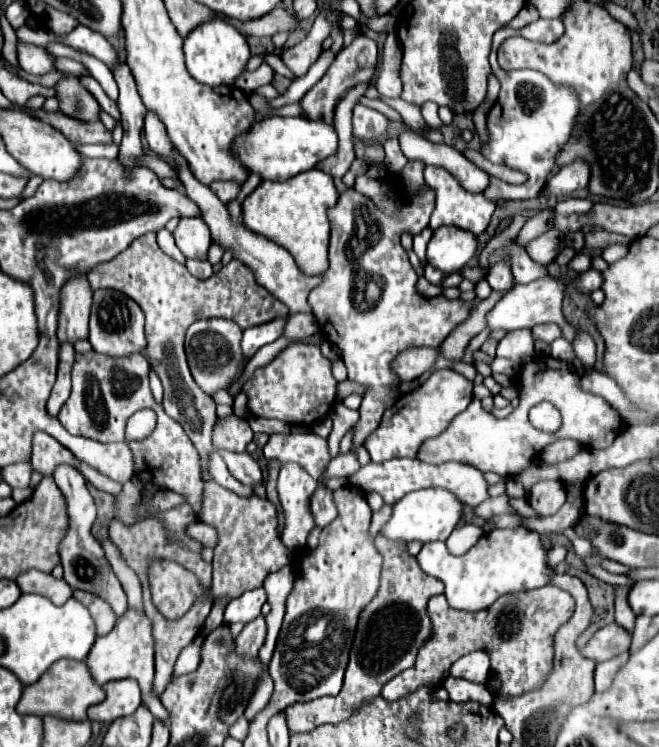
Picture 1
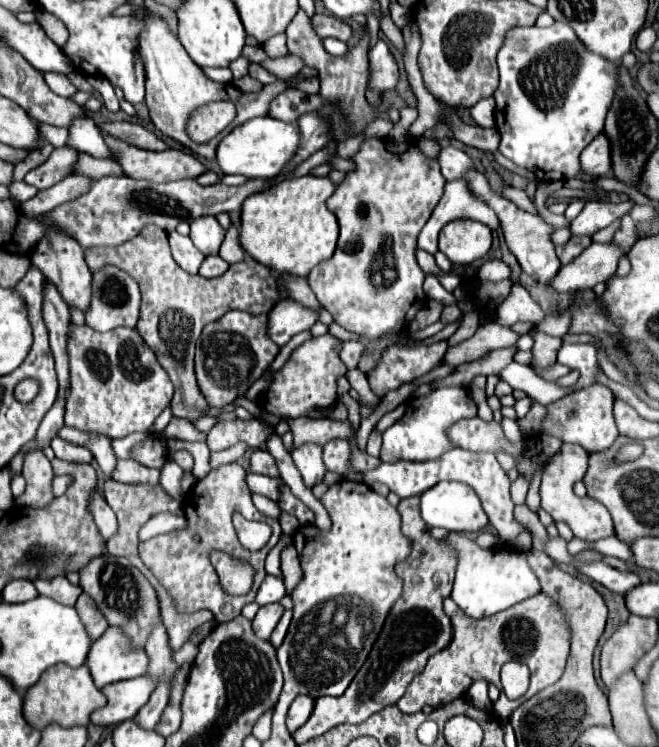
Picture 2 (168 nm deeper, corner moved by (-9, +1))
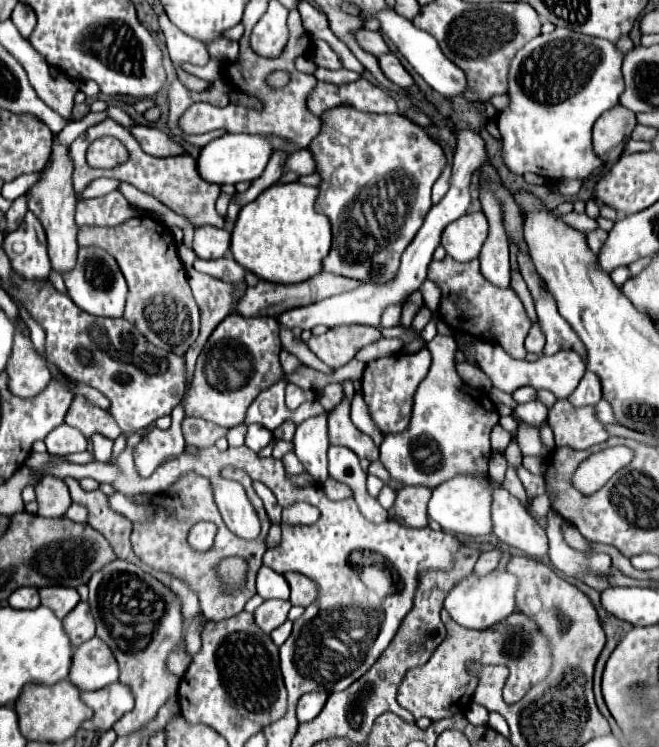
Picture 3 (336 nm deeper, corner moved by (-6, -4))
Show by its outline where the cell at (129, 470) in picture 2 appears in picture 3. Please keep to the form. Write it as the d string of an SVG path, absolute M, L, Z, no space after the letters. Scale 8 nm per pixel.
M92 435L92 449L94 449L94 459L98 463L108 463L110 457L112 457L112 445L114 441L110 439L104 439L102 435Z

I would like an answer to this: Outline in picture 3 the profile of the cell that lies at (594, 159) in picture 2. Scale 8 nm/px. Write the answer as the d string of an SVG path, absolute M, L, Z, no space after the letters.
M616 105L610 113L604 113L596 121L592 139L594 139L594 153L602 159L602 163L612 165L622 157L634 127L636 115L624 109L622 105Z

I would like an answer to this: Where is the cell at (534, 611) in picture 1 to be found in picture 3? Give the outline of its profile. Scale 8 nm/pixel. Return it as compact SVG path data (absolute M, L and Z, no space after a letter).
M442 611L442 621L448 629L448 637L442 641L442 645L426 665L412 669L404 677L398 689L400 707L410 711L414 719L428 717L436 721L462 713L468 707L468 703L472 701L472 691L478 685L478 677L468 671L470 661L480 665L506 665L510 669L504 685L506 703L518 703L532 685L538 685L540 681L544 681L544 677L548 677L552 667L552 651L548 639L544 637L544 633L540 633L540 627L524 613L514 611L504 621L484 631L472 631L454 623L446 611Z

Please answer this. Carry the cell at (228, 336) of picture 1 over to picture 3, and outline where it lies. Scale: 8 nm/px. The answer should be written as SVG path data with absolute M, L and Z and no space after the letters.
M230 313L206 341L192 379L192 389L184 401L188 417L202 417L222 427L244 421L246 409L260 391L278 383L284 375L280 367L280 327L272 317L244 317Z

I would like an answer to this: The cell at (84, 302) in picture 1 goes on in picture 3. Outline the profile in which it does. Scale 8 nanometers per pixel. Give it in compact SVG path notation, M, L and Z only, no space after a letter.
M52 145L52 165L44 171L42 179L28 191L28 209L38 217L38 221L44 227L44 233L48 237L48 257L52 263L52 269L60 275L66 271L72 271L76 267L76 253L78 253L78 225L74 223L74 207L76 207L76 197L72 189L72 163L68 157L68 147Z

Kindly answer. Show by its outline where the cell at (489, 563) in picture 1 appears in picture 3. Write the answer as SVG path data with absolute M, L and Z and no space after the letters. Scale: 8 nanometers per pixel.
M492 571L488 575L476 575L470 573L460 581L446 597L444 609L450 613L450 617L468 629L488 629L496 625L498 621L506 619L512 611L516 611L516 589L518 581L508 571Z

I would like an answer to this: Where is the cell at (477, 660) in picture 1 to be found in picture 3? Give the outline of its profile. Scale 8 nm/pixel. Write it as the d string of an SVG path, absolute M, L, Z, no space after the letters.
M472 703L470 705L470 711L466 711L466 719L472 723L472 725L486 725L488 721L488 711L478 705L478 703Z

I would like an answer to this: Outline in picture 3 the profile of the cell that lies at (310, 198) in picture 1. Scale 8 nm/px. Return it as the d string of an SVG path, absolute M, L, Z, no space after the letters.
M278 183L256 201L244 205L232 229L230 251L234 259L260 279L270 283L302 283L322 271L322 259L330 251L332 229L324 215L314 209L318 187L302 183Z

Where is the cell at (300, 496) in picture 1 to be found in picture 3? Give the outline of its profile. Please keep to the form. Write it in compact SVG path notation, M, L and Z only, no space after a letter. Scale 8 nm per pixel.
M326 415L312 417L296 427L294 435L294 451L300 463L304 465L304 471L310 473L318 483L322 483L328 477L328 429L326 429Z

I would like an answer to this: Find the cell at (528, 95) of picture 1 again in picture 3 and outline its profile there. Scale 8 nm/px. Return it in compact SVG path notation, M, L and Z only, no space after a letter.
M554 29L550 35L538 35L532 41L528 41L510 61L510 69L508 69L508 99L510 99L510 103L496 115L496 125L498 125L500 135L502 135L502 161L504 161L504 165L516 175L536 173L536 175L542 175L550 183L556 183L560 179L586 179L594 169L598 169L602 165L602 161L592 151L592 125L596 123L596 119L602 113L606 113L618 105L618 99L624 91L624 79L622 79L620 67L622 67L622 53L616 49L614 43L610 43L606 39L588 37L582 33L574 33L570 29Z

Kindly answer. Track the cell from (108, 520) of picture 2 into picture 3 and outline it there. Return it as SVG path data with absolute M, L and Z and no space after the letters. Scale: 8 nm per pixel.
M70 505L70 509L64 513L68 519L76 521L76 523L88 523L88 509L84 509L84 505Z

